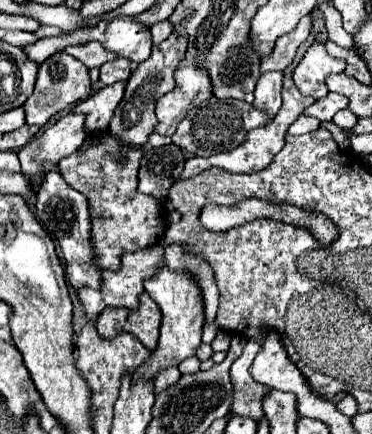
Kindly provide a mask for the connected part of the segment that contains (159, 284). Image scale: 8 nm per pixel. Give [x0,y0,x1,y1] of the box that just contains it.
[133,267,203,383]

